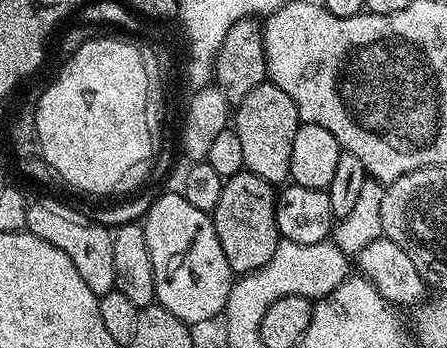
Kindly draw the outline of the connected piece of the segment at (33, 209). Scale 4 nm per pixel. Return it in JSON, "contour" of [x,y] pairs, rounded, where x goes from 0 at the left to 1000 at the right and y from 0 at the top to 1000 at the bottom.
{"contour":[[[69,575],[60,589],[58,664],[83,684],[110,695],[110,707],[128,707],[136,730],[154,739],[154,753],[172,764],[172,787],[190,799],[190,822],[208,833],[213,851],[233,851],[257,836],[257,790],[253,787],[253,684],[251,658],[230,644],[210,644],[192,632],[177,609],[148,598],[132,575]]]}

